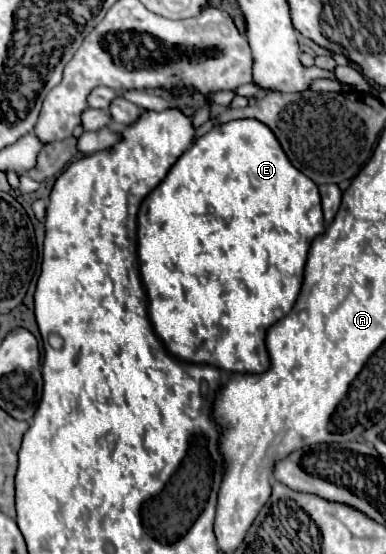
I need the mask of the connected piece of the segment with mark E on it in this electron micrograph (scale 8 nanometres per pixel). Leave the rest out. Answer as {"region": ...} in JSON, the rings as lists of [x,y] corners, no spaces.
{"region":[[[235,119],[235,121],[227,121],[223,125],[213,127],[209,133],[199,137],[175,161],[175,165],[165,175],[165,179],[143,199],[141,209],[139,209],[139,263],[141,263],[143,283],[149,295],[149,317],[151,317],[155,333],[165,343],[169,353],[173,353],[175,357],[183,361],[211,363],[215,367],[221,367],[225,371],[235,371],[235,373],[267,371],[269,355],[265,349],[265,333],[273,323],[277,323],[281,317],[285,317],[291,311],[301,291],[303,269],[307,263],[311,241],[315,239],[315,235],[321,235],[323,231],[325,231],[325,225],[323,225],[321,197],[319,197],[317,185],[291,165],[277,137],[265,123],[257,119]]]}

